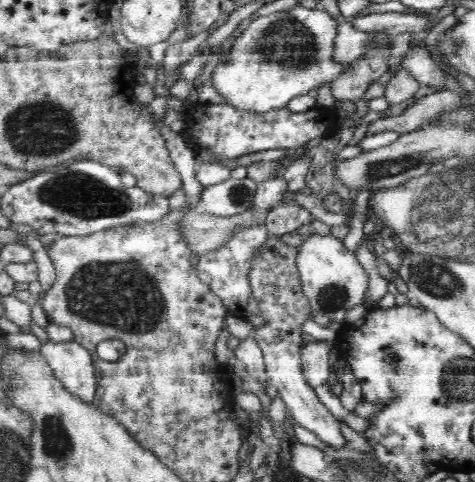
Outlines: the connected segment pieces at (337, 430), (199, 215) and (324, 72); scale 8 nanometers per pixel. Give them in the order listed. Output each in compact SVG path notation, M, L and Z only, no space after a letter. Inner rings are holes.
M270 235L267 242L257 251L257 258L250 268L248 281L250 291L258 301L260 315L265 324L254 328L252 338L258 343L266 363L266 374L285 402L289 414L294 420L314 432L320 440L334 448L346 448L346 439L342 435L341 423L317 398L315 390L309 386L302 374L301 346L306 344L302 325L310 316L311 308L299 284L299 272L295 266L298 246L290 246L280 236Z
M251 207L240 214L221 217L192 208L183 214L178 225L192 255L200 256L210 250L224 248L236 231L264 223L270 210L272 208L258 210Z
M299 4L268 16L257 16L248 30L236 38L226 62L218 62L212 72L212 86L230 108L256 115L286 107L290 100L310 90L332 84L350 64L334 60L338 23L327 13Z

